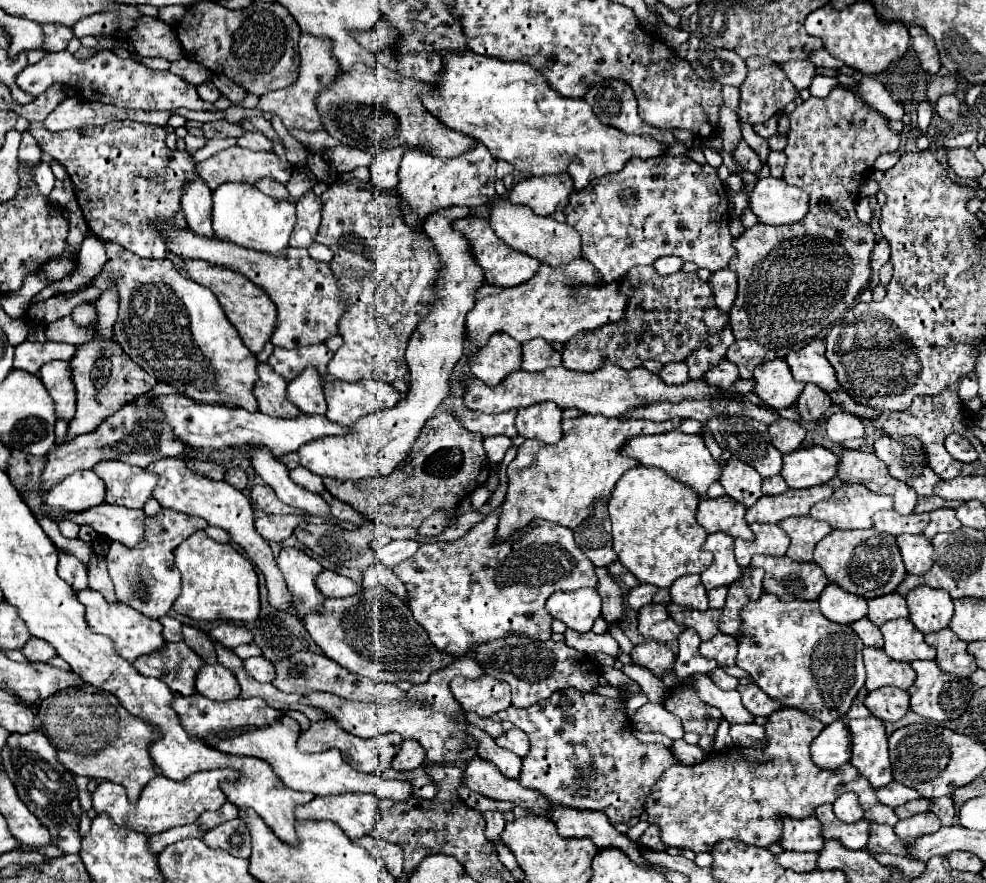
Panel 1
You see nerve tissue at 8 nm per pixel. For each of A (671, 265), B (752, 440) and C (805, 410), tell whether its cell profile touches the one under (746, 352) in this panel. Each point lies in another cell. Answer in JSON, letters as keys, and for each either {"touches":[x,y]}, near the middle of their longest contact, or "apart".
{"A":"apart","B":"apart","C":"apart"}

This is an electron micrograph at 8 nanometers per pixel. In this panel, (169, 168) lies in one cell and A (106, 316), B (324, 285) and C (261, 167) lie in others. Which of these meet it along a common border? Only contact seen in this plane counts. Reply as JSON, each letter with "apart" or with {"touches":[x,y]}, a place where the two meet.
{"A":"apart","B":{"touches":[166,236]},"C":{"touches":[197,170]}}

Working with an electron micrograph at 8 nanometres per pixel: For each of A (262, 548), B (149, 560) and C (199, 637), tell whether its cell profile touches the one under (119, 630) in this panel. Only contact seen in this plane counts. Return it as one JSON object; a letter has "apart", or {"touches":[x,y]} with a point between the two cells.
{"A":"apart","B":{"touches":[137,611]},"C":"apart"}

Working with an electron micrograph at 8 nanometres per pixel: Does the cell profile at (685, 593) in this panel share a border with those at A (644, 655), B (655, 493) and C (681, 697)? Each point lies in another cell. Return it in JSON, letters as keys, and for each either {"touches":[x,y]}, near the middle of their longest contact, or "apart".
{"A":"apart","B":{"touches":[681,576]},"C":"apart"}

